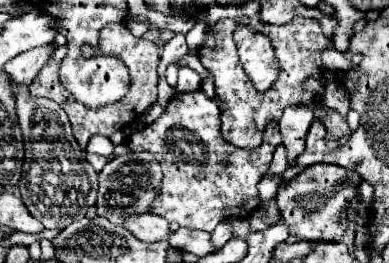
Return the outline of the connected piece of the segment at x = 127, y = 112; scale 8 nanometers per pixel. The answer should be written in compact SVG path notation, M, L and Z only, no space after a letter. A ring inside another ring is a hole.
M108 24L106 28L102 28L98 51L100 55L118 57L128 66L128 70L130 70L130 92L118 104L110 104L106 108L82 108L82 104L78 104L62 88L62 84L58 80L58 64L60 64L64 52L66 52L66 46L58 46L54 50L54 56L48 60L48 64L38 72L38 76L30 84L30 94L32 96L50 98L50 100L54 100L56 104L60 104L64 108L64 112L68 114L68 118L72 122L74 138L80 144L80 148L86 148L90 136L94 136L94 134L110 136L110 134L118 132L120 128L124 128L126 124L136 122L156 102L156 96L158 96L158 88L156 88L158 74L156 74L156 66L158 66L158 60L160 60L160 48L152 40L148 40L148 38L136 38L124 24Z

